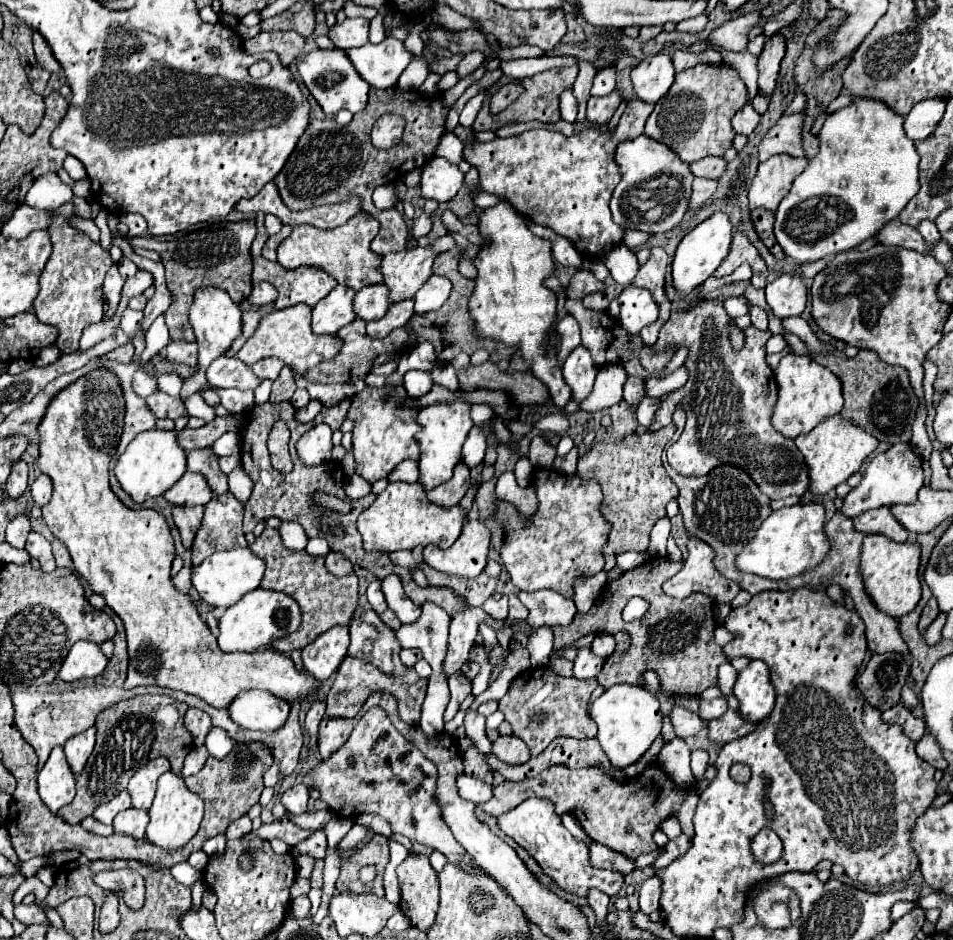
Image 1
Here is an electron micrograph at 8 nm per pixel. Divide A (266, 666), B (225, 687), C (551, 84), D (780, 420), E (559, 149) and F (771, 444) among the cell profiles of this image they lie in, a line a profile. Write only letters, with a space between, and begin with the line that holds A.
A B
C
D
E
F

